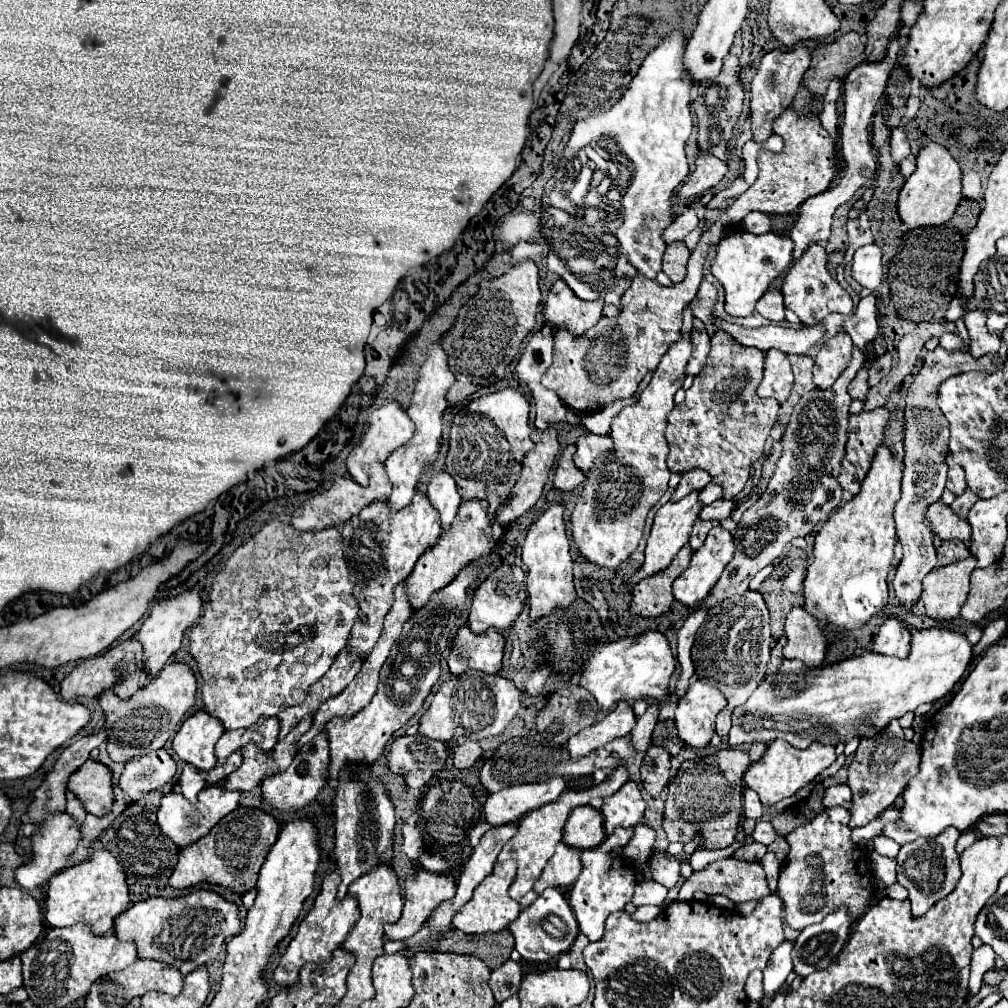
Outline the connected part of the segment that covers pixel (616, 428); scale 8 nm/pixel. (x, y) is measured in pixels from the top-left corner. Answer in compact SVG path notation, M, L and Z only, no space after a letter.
M679 338L661 358L651 382L635 406L627 406L613 420L613 450L603 452L587 474L585 488L571 514L573 540L579 552L601 568L617 568L639 546L645 518L651 506L667 492L671 472L667 468L665 428L675 406L673 396L685 380L685 364L691 358L691 340Z

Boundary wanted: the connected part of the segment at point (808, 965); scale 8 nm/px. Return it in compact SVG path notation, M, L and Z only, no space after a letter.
M847 908L831 912L823 922L807 926L793 948L793 966L795 972L805 978L811 972L823 970L833 964L847 944L849 934L857 918L851 918Z

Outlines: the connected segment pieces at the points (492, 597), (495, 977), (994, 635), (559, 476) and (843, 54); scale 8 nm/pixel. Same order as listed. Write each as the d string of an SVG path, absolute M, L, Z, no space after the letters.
M501 564L499 568L495 568L475 590L473 594L473 602L471 602L471 610L469 610L469 628L475 634L485 632L487 628L497 628L507 630L513 620L521 614L523 606L527 602L527 590L525 590L525 572L515 566L515 564Z
M507 960L503 966L495 968L489 978L489 986L491 986L495 1002L503 1002L509 996L517 994L519 982L521 982L521 970L517 962Z
M997 618L997 620L993 620L993 622L983 630L983 636L981 636L981 640L977 642L977 646L974 646L973 659L981 656L983 652L985 652L987 646L995 644L995 642L1003 636L1005 628L1007 628L1007 620L1005 620L1005 618Z
M567 446L559 458L559 466L555 470L555 488L559 490L573 490L575 486L579 486L579 474L581 470L573 464L573 456L575 456L575 446Z
M857 32L839 36L839 40L831 44L817 44L811 52L811 66L803 76L803 84L813 96L823 96L831 80L843 80L863 62L863 50L865 46Z

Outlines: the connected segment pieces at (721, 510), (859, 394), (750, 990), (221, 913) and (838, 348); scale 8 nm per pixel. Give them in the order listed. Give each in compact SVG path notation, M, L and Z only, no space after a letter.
M715 500L713 504L705 506L701 512L699 512L699 518L701 520L725 520L731 516L731 510L733 510L733 500Z
M861 368L857 372L857 376L849 384L849 394L855 400L865 400L867 392L869 392L869 386L867 386L867 368Z
M755 970L749 978L747 978L747 984L745 984L745 992L747 992L747 998L753 1000L753 1002L761 1002L763 1000L763 972L761 970Z
M193 890L181 898L149 898L137 902L115 918L113 930L119 940L135 942L141 960L167 962L187 976L195 968L215 960L223 942L241 932L241 922L235 904L215 892Z
M841 332L821 346L813 368L815 388L831 388L835 384L843 368L847 368L851 362L851 350L851 338Z

